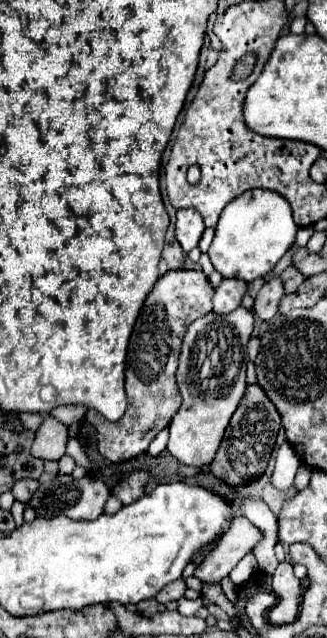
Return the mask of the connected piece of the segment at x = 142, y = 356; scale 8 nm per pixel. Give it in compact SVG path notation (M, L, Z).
M167 271L155 283L145 299L143 311L135 323L125 369L125 391L129 405L117 423L109 423L97 411L87 411L85 419L97 429L97 447L103 457L113 463L129 461L147 451L155 435L165 429L181 405L181 395L175 383L175 371L181 353L181 341L187 327L201 315L213 311L213 289L203 271Z

